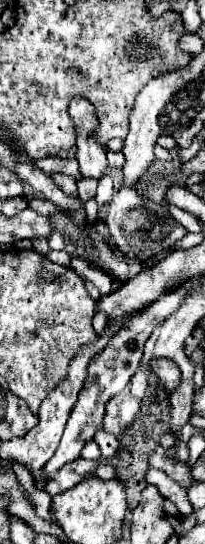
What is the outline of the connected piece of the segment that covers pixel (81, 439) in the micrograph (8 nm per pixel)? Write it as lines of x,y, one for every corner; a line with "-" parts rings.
182,286
182,290
178,290
178,294
166,294
166,298
158,298
156,302
152,302
146,308
146,314
142,314
142,318
138,318
138,322
134,322
134,330
122,330
122,334
114,336
110,340
110,346
106,346
106,350
102,350
102,354
98,354
98,358
94,358
94,362
90,364
90,370
88,370
86,386
82,388
82,394
78,396
78,402
70,414
70,422
66,424
60,446
58,446
56,454
50,458
50,462
42,468
46,474
54,474
54,470
80,458
80,450
86,444
86,440
92,440
96,428
102,426
102,410
104,410
106,402
128,386
130,378
138,370
138,364
140,364
140,358
144,352
144,344
146,344
150,332
156,328
158,322
162,322
170,312
174,312
178,308
176,304
182,300
182,294
186,294
186,286

